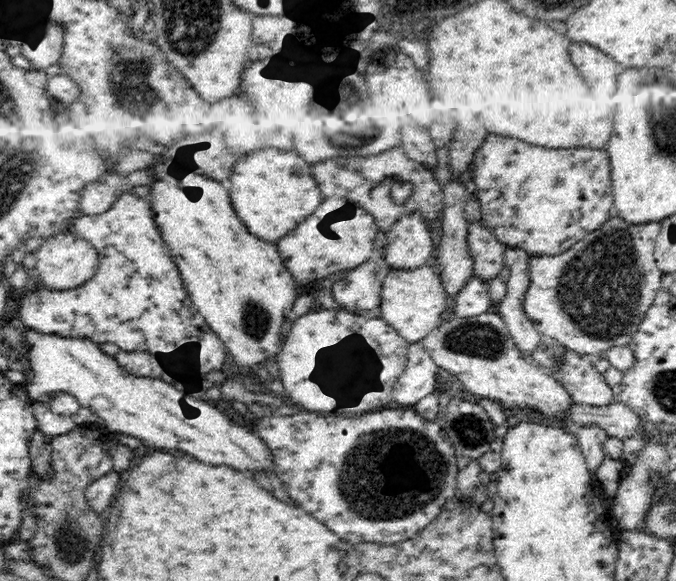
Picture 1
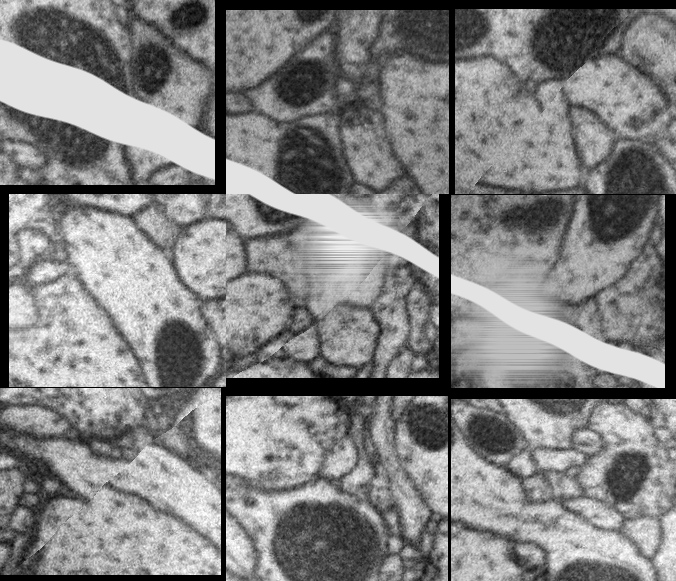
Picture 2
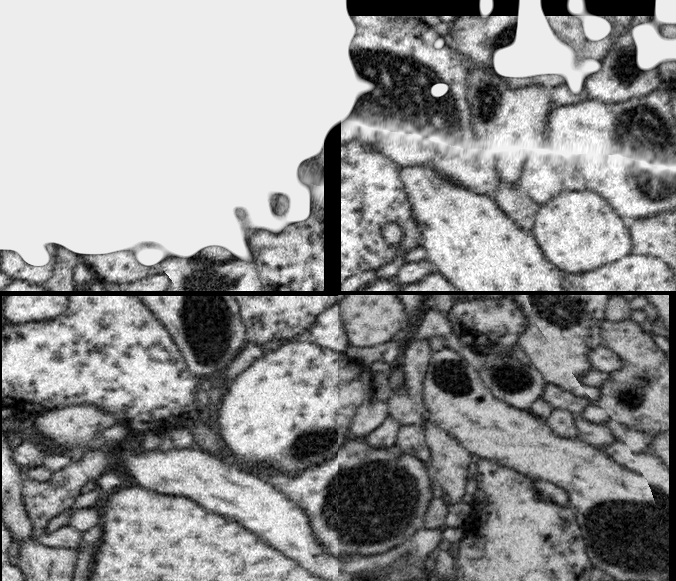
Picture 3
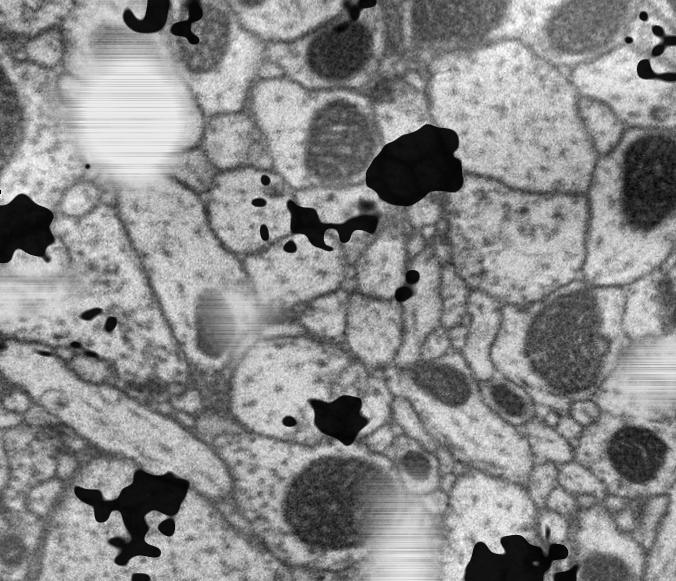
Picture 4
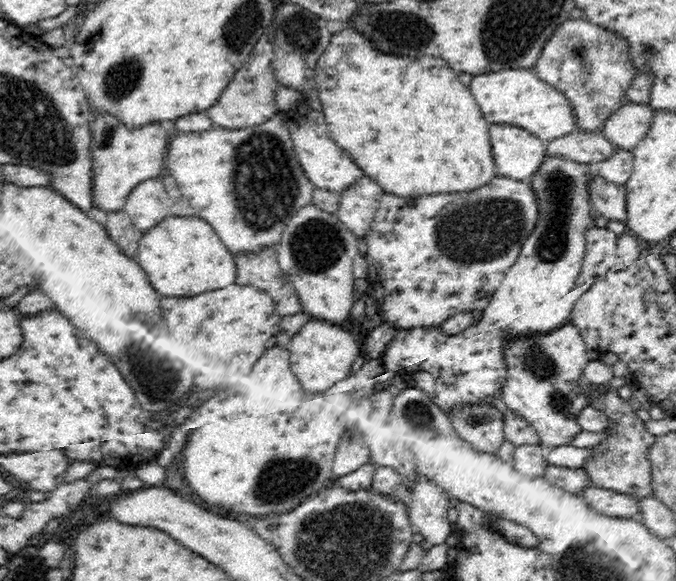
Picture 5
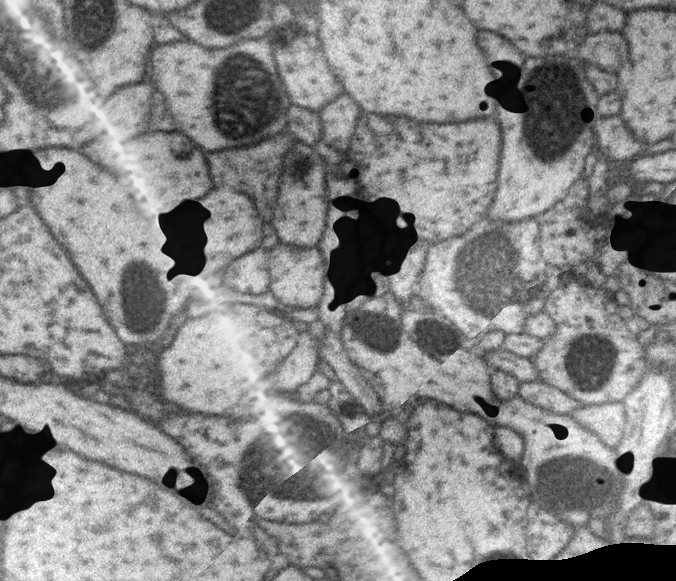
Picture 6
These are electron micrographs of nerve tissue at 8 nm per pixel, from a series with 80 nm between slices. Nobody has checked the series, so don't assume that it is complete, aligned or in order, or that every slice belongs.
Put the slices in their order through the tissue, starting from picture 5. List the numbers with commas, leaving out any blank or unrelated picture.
5, 3, 2, 6, 4, 1

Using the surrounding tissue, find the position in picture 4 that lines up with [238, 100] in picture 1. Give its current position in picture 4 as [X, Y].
[242, 114]

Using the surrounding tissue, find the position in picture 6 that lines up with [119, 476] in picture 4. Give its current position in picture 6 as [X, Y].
[68, 468]

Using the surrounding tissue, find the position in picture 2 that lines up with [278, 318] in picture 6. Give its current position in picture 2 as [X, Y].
[331, 401]

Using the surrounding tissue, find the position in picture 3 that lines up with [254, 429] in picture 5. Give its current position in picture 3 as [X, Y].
[282, 390]

